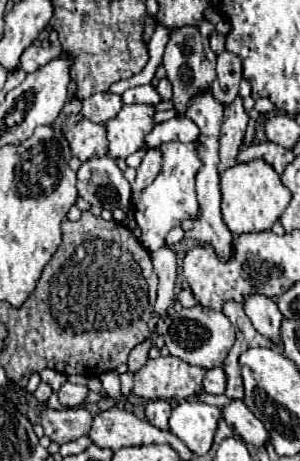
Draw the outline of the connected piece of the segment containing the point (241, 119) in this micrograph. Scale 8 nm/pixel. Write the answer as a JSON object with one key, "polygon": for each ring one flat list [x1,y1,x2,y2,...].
{"polygon":[[237,96,237,102,233,102,233,104,229,104,225,108,225,118,223,118,223,126,221,126,221,148,219,148,221,162,219,162,219,172,223,172,229,166,237,164,235,156,237,156,239,146,243,142,243,136,245,136,245,130,247,130,247,122,249,122,249,116,247,116,247,112,243,108,241,96]]}

